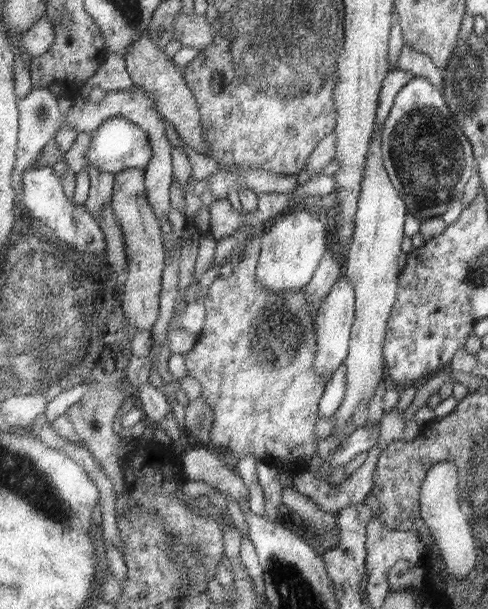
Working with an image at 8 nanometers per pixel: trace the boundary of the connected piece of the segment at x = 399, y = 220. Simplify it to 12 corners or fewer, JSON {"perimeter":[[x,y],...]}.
{"perimeter":[[370,145],[344,275],[357,290],[347,392],[332,435],[384,375],[409,213]]}

